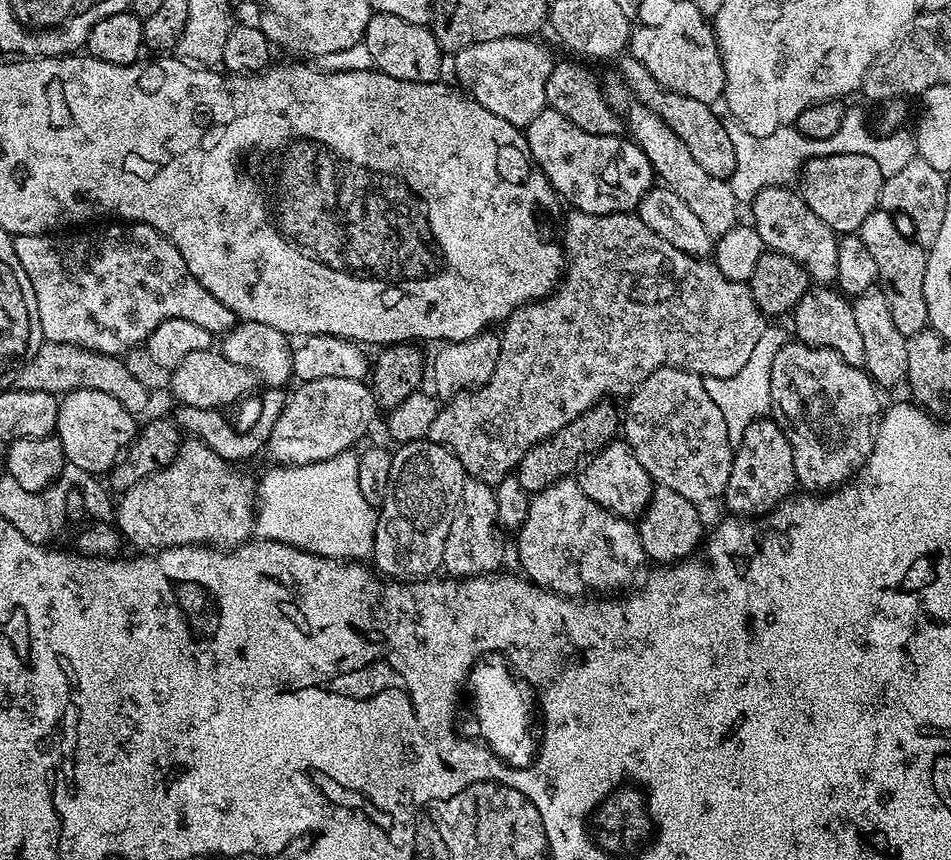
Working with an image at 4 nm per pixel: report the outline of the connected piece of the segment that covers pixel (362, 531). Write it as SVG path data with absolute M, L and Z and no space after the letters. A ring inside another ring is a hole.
M346 451L322 462L272 466L258 480L255 535L331 560L360 562L371 557L378 512L358 490L360 462L352 455Z

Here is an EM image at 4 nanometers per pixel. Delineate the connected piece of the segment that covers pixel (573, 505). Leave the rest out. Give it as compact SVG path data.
M576 478L555 480L546 486L546 490L535 493L528 502L526 522L522 522L515 536L516 556L524 567L523 575L540 588L569 598L580 598L585 594L619 593L629 587L627 584L635 578L636 571L646 564L639 527L629 517L616 516L598 506L598 502L586 498Z

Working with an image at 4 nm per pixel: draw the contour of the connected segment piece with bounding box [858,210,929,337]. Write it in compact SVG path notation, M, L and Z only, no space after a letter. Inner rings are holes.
M877 210L866 214L866 222L862 222L858 235L874 257L880 275L878 284L886 294L886 302L890 302L890 315L894 318L894 326L906 337L925 331L929 327L926 310L926 262L927 251L917 244L911 235L899 228L897 217L893 213Z

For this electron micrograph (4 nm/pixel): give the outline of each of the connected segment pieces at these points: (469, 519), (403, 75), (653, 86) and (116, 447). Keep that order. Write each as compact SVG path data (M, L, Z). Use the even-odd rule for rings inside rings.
M465 479L460 508L450 526L450 534L446 534L446 550L442 550L443 571L452 578L487 576L497 571L504 560L504 544L500 535L498 502L493 485Z
M373 12L362 42L366 50L370 50L375 71L385 72L390 78L398 78L402 82L435 84L441 79L440 67L446 56L441 52L428 24L415 24L406 22L406 18L394 18L394 14Z
M630 54L621 55L618 63L619 79L636 95L638 102L650 106L650 110L654 110L654 114L658 114L662 122L666 122L666 126L670 126L670 130L674 130L674 134L678 134L678 138L686 142L690 154L694 154L702 170L706 170L706 174L714 174L714 178L731 181L736 165L734 142L730 142L725 121L722 122L716 117L717 109L706 102L698 102L698 98L686 98L686 94L666 90L657 82L654 74L650 74L650 70L646 70L646 66L642 66L642 62L638 62Z
M74 390L63 393L54 435L62 442L64 459L71 467L73 464L80 472L107 474L135 438L136 420L137 417L128 412L118 398L102 394L102 390Z

